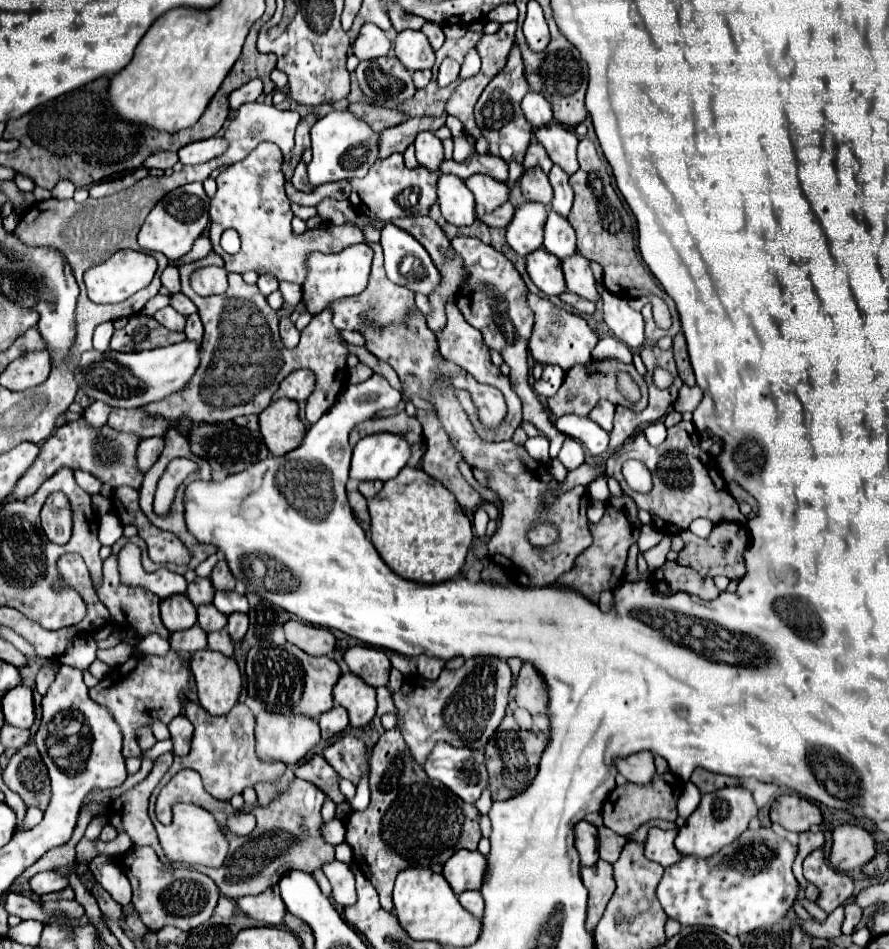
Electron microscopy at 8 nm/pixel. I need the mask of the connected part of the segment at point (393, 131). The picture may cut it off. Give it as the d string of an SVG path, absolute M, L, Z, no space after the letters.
M423 116L423 118L409 118L397 126L391 126L389 130L383 130L381 132L381 150L379 150L379 158L387 158L395 152L403 152L409 144L413 144L415 136L423 130L429 130L429 132L435 132L439 130L443 124L445 124L445 118L447 116L441 116L441 118L429 118L429 116Z

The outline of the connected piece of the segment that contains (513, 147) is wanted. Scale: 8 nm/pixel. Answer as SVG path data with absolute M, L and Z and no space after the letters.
M515 44L509 52L507 64L505 68L487 84L487 88L483 90L479 102L475 104L475 120L477 126L481 128L481 134L485 136L485 140L489 142L487 154L497 156L501 160L509 162L523 162L525 150L529 146L531 140L531 132L533 126L529 126L529 122L525 122L525 114L521 114L521 98L529 92L529 84L525 80L523 74L523 60L521 60L521 50Z

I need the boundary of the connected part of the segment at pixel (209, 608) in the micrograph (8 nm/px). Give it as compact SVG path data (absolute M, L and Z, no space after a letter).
M213 604L197 606L197 624L199 624L205 632L221 630L221 628L227 626L227 616L221 614Z

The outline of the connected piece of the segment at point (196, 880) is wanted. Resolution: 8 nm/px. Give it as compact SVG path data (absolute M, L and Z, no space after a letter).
M133 846L129 852L125 852L121 858L117 858L117 864L125 872L125 876L131 882L133 888L133 906L145 926L149 930L161 930L163 926L177 926L181 930L193 930L199 924L207 922L213 914L213 908L217 906L219 890L215 882L209 880L209 876L191 870L191 868L171 868L165 866L153 848L149 846Z

